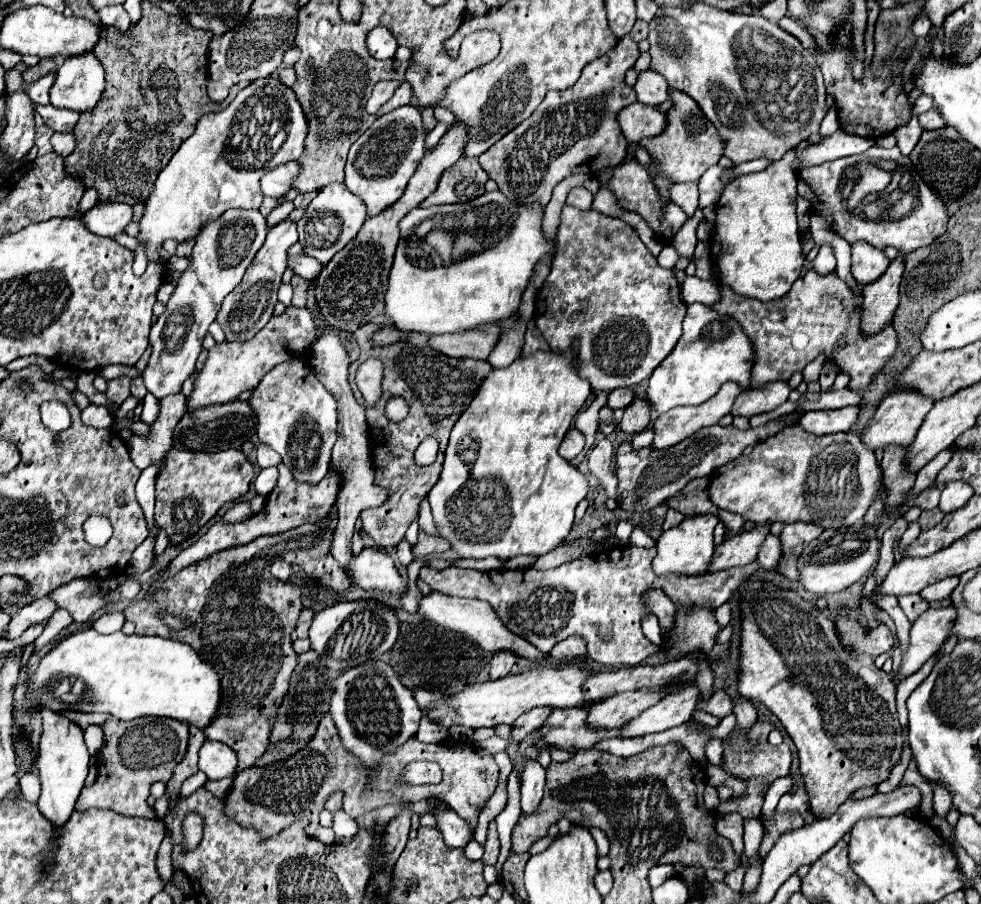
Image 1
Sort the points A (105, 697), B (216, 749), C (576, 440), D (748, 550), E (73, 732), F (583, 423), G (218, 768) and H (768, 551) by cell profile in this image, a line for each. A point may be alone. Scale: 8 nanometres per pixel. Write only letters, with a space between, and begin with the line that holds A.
A
B G
C
D
E
F
H

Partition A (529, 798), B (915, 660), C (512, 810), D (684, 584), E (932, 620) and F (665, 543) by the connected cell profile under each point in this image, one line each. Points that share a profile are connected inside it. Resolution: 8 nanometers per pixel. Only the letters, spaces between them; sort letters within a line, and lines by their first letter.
A
B E
C
D
F

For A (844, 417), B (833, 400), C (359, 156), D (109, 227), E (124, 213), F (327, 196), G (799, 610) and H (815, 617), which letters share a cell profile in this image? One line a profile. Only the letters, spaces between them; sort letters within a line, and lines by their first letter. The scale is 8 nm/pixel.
A
B
C
D E
F
G H

